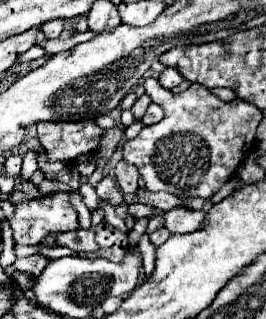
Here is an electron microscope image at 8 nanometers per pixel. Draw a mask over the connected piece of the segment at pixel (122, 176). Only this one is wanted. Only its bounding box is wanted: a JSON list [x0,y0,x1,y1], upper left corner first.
[115,160,139,194]

